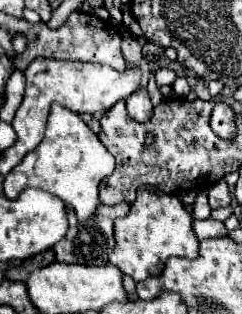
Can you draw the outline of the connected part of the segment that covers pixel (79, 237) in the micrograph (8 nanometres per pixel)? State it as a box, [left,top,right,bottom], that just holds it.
[54,202,130,264]

